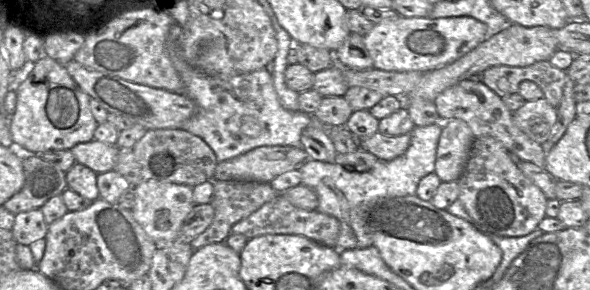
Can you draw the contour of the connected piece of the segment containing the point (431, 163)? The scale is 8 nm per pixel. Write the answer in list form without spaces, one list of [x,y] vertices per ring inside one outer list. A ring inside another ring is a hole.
[[[442,122],[428,126],[415,126],[410,132],[410,144],[406,152],[391,161],[379,160],[369,171],[348,171],[333,162],[309,158],[301,166],[301,183],[313,189],[319,200],[316,208],[321,213],[335,217],[340,223],[336,250],[361,249],[373,245],[366,219],[370,209],[383,199],[414,195],[420,180],[434,173],[438,141]]]

